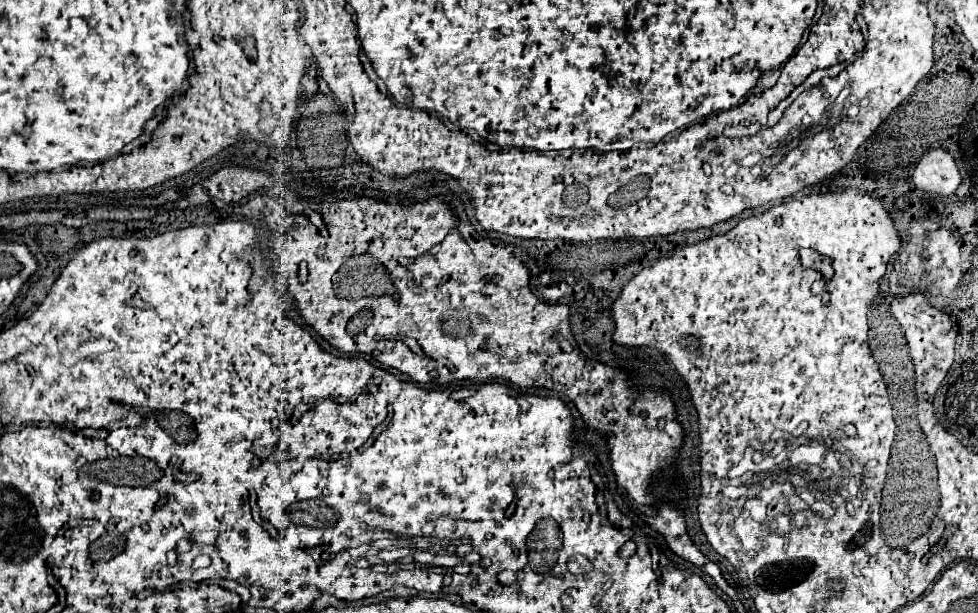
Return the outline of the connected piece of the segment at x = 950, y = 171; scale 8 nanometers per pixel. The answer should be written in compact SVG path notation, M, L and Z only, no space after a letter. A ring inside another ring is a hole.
M935 149L919 161L911 175L911 181L915 187L923 189L929 195L949 197L959 187L961 175L951 155L943 149Z

